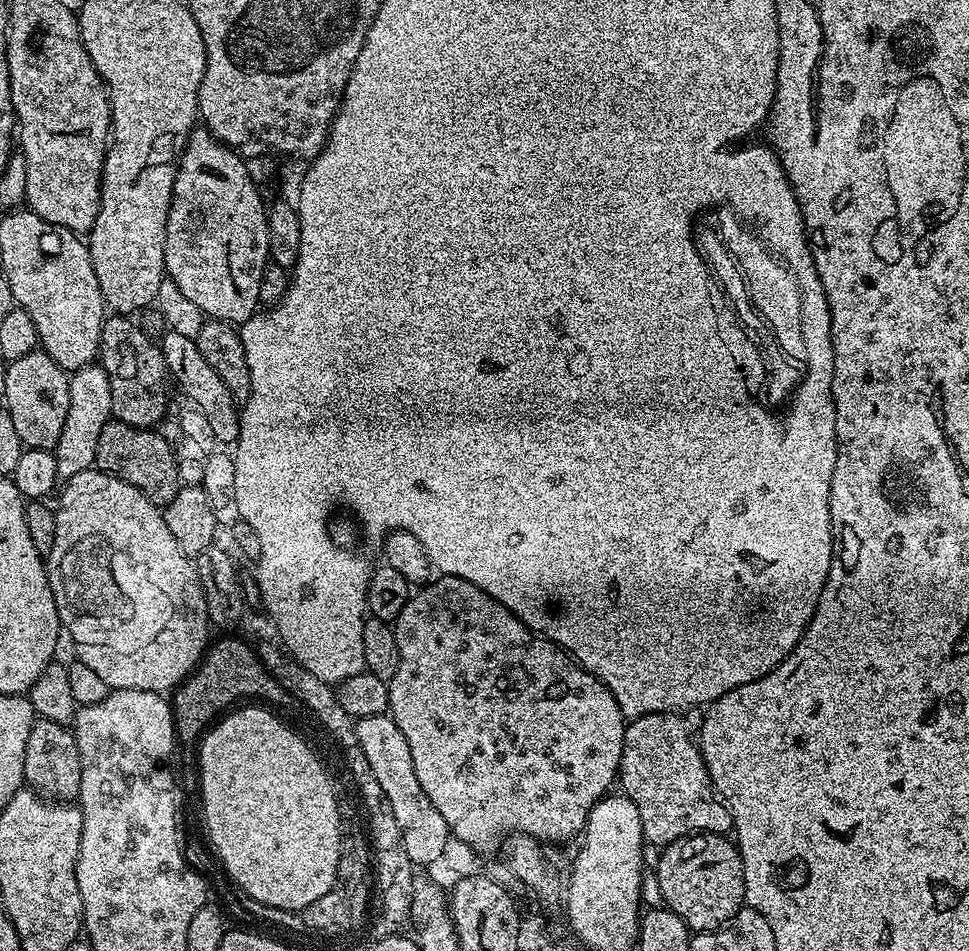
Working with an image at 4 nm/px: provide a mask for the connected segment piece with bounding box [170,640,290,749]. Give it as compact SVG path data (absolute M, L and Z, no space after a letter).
M220 640L215 644L216 641L205 651L200 663L192 669L191 676L175 689L170 700L172 719L176 722L176 738L183 747L185 744L186 747L195 749L205 733L229 709L241 702L255 701L252 699L257 696L260 699L257 701L273 706L272 704L280 704L290 696L289 689L284 689L276 681L277 677L268 671L251 643L247 644L244 640Z

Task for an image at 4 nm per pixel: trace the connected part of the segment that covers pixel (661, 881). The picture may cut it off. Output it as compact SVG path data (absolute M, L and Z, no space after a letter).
M693 834L684 837L682 840L676 840L673 844L667 845L663 849L664 852L660 856L660 861L657 862L656 867L654 867L654 873L658 880L658 884L661 887L662 898L664 899L664 904L669 908L674 914L678 914L678 918L684 920L684 924L693 933L698 932L715 932L727 925L729 922L735 921L736 913L740 911L741 908L745 907L746 901L744 899L744 867L742 866L742 858L740 857L740 850L736 847L735 843L727 835L724 834Z

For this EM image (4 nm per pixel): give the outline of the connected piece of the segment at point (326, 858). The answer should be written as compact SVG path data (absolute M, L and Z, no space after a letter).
M244 706L236 711L225 715L203 737L198 748L200 788L204 791L208 832L225 870L245 897L255 894L260 900L273 900L276 905L287 902L291 908L296 908L314 899L314 894L326 895L338 870L336 808L332 808L332 792L328 792L328 783L320 776L320 768L316 768L316 760L304 752L308 740L303 744L296 740L300 732L288 736L292 728L271 716L268 713L271 711L264 706Z

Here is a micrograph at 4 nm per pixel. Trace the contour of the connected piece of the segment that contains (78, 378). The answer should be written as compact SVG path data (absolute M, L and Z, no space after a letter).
M89 366L71 373L68 389L70 390L70 410L66 416L66 426L62 428L62 434L54 449L60 482L66 482L74 478L74 474L82 474L87 468L95 465L98 437L102 435L102 426L106 426L108 421L113 419L110 382L103 368Z

